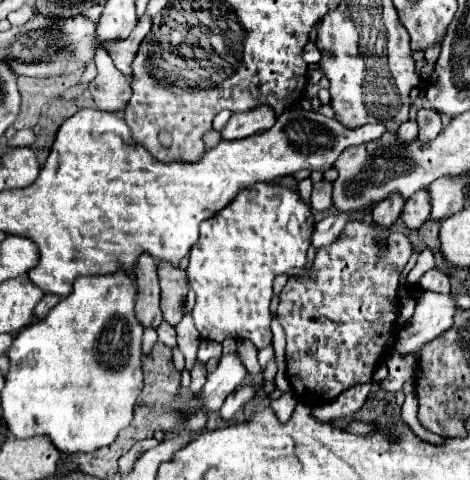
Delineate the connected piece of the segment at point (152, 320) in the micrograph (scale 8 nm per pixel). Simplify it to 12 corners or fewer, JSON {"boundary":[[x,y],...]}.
{"boundary":[[144,253],[134,269],[136,317],[144,327],[162,323],[156,259]]}

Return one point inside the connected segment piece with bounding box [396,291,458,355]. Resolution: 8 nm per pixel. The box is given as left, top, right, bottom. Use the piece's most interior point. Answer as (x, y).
(434, 315)

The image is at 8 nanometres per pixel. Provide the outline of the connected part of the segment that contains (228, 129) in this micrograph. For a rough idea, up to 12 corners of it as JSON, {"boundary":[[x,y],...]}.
{"boundary":[[272,107],[232,113],[222,139],[242,139],[272,127]]}

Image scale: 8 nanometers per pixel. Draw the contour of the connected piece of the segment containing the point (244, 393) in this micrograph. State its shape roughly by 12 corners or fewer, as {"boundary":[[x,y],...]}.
{"boundary":[[236,389],[226,397],[220,417],[232,419],[252,397],[254,389]]}

